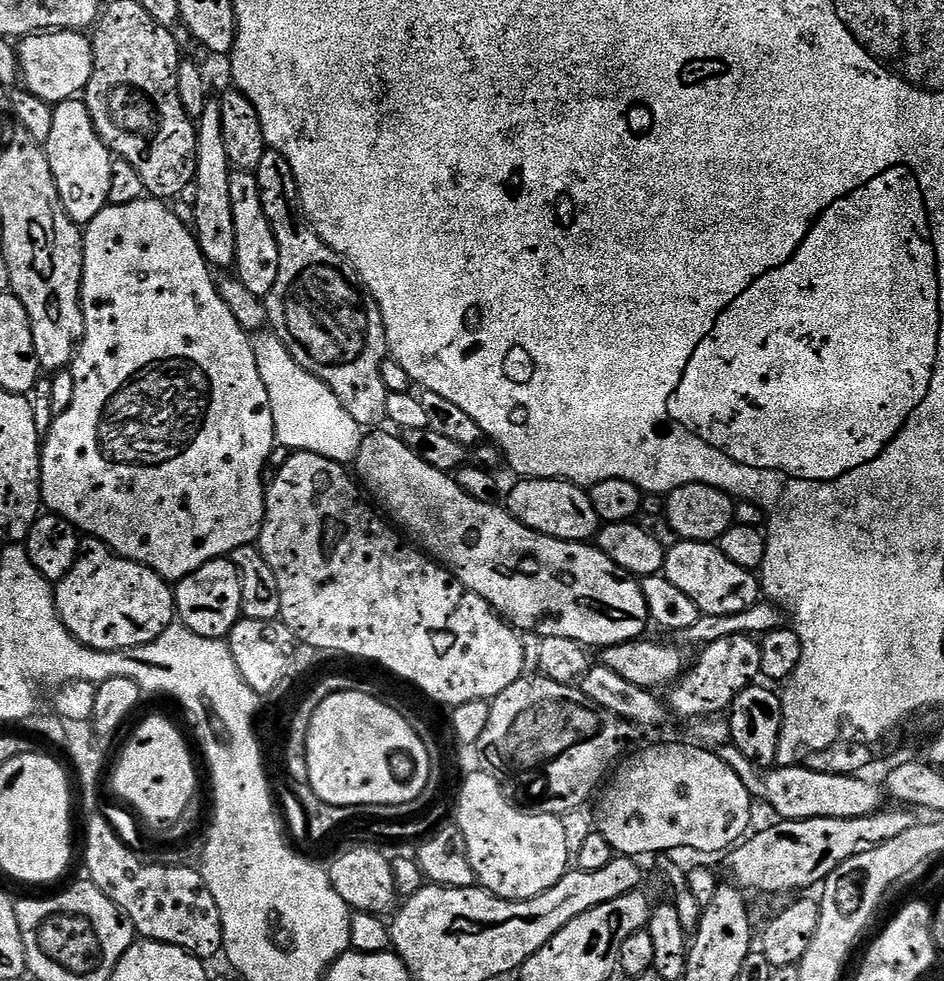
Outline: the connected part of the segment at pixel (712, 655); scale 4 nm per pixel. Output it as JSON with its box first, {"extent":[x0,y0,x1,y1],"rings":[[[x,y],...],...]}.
{"extent":[670,636,762,720],"rings":[[[751,636],[722,638],[713,644],[703,645],[701,652],[704,653],[697,658],[696,665],[693,668],[691,665],[680,679],[675,681],[671,689],[673,690],[672,704],[670,700],[671,711],[675,715],[677,712],[684,720],[696,720],[699,716],[712,718],[717,714],[727,713],[734,698],[738,698],[742,690],[753,687],[755,680],[752,679],[760,676],[762,666],[760,645]]]}

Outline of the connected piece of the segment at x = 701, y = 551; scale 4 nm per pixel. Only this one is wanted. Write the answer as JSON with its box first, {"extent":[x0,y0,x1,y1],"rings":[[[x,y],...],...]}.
{"extent":[662,540,762,614],"rings":[[[680,540],[671,545],[664,557],[662,575],[674,582],[678,590],[690,594],[703,614],[742,614],[742,610],[750,610],[750,606],[759,604],[762,599],[757,573],[738,566],[738,562],[730,562],[730,558],[726,558],[726,554],[722,554],[722,550],[712,542]]]}

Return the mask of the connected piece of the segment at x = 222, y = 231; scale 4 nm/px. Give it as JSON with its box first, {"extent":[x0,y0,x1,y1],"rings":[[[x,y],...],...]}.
{"extent":[192,99,236,269],"rings":[[[209,99],[206,110],[198,117],[196,124],[196,179],[194,181],[194,192],[196,188],[196,209],[192,216],[196,219],[194,223],[194,235],[200,244],[204,259],[208,261],[213,269],[231,269],[236,263],[236,247],[234,246],[234,206],[230,202],[230,178],[234,169],[228,161],[226,154],[226,138],[222,130],[222,110],[219,99]]]}

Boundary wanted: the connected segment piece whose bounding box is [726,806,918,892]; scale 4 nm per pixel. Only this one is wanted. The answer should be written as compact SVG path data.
M888 806L879 812L862 818L810 818L809 820L780 820L760 833L749 835L743 842L735 845L727 853L728 868L732 871L731 879L741 889L757 888L760 892L796 892L799 888L812 888L823 885L834 869L842 866L846 858L854 858L854 854L866 854L866 850L874 850L874 846L882 846L882 842L890 842L900 837L910 826L918 823L918 816L907 806Z

